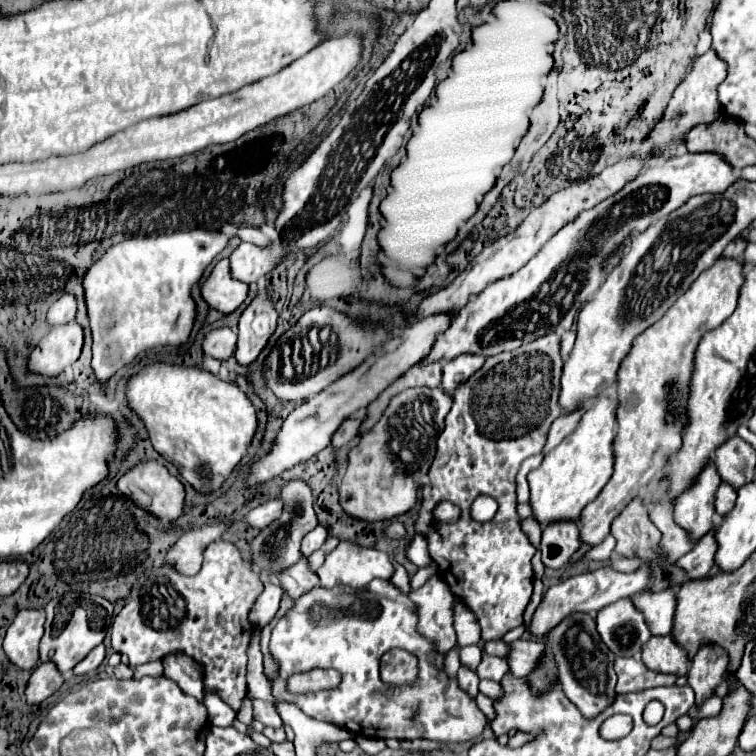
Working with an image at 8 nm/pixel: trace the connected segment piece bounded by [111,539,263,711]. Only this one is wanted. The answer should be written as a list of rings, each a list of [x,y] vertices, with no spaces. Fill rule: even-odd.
[[[223,539],[209,543],[203,551],[203,565],[197,575],[183,575],[169,565],[157,565],[147,569],[133,585],[127,605],[117,613],[111,625],[111,641],[117,653],[127,655],[129,665],[141,665],[147,661],[163,659],[173,651],[187,653],[197,663],[203,665],[205,671],[205,687],[215,689],[221,699],[239,711],[241,701],[247,695],[245,683],[245,665],[247,665],[247,645],[251,637],[251,623],[247,619],[257,595],[263,591],[263,583],[253,573],[251,565],[243,561],[239,549]]]

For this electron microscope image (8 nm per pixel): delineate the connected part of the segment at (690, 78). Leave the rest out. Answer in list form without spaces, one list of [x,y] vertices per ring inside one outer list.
[[[707,51],[701,57],[697,57],[691,73],[675,89],[673,99],[669,101],[663,117],[659,119],[659,123],[655,123],[655,127],[647,135],[647,139],[653,143],[653,147],[647,151],[651,159],[673,157],[683,145],[683,139],[689,133],[689,129],[693,129],[699,123],[711,123],[721,115],[721,105],[717,99],[717,85],[723,79],[725,79],[725,61],[721,61],[713,51]]]

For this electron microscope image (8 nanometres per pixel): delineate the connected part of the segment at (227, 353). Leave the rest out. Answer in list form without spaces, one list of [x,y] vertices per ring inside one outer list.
[[[229,327],[213,329],[203,339],[203,353],[209,357],[225,361],[233,355],[235,343],[237,343],[237,335]]]

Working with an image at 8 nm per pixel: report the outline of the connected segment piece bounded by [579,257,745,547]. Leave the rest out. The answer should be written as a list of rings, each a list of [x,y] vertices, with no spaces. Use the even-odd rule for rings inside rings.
[[[721,257],[717,265],[709,267],[693,285],[669,307],[665,317],[651,325],[633,341],[629,357],[621,363],[617,373],[617,435],[613,441],[615,465],[613,479],[601,489],[595,501],[583,509],[579,519],[581,541],[591,547],[601,543],[611,529],[613,519],[625,509],[625,505],[639,495],[641,487],[649,483],[667,465],[667,459],[681,449],[681,433],[685,429],[685,401],[689,399],[689,381],[693,375],[695,349],[703,333],[719,327],[737,305],[739,289],[743,285],[745,263],[739,259]]]

